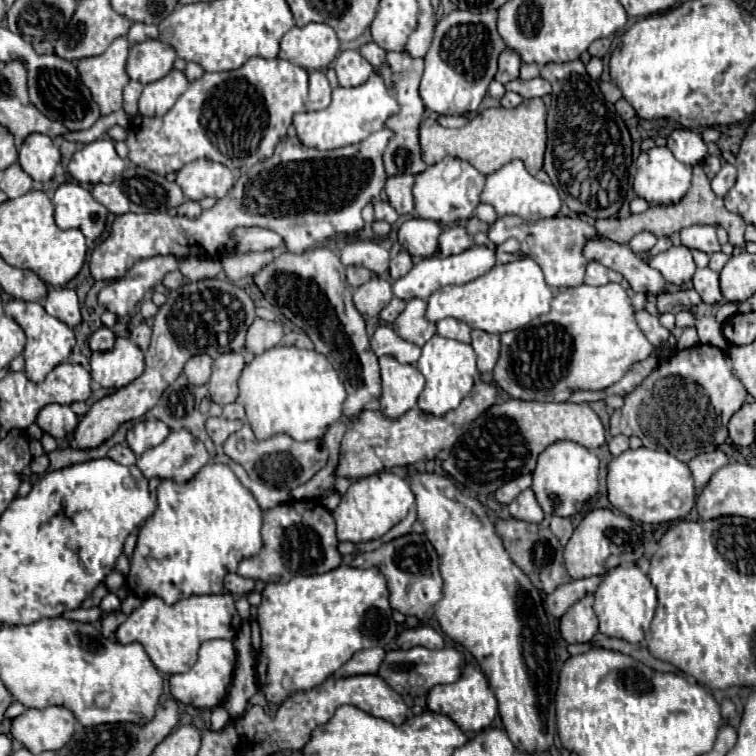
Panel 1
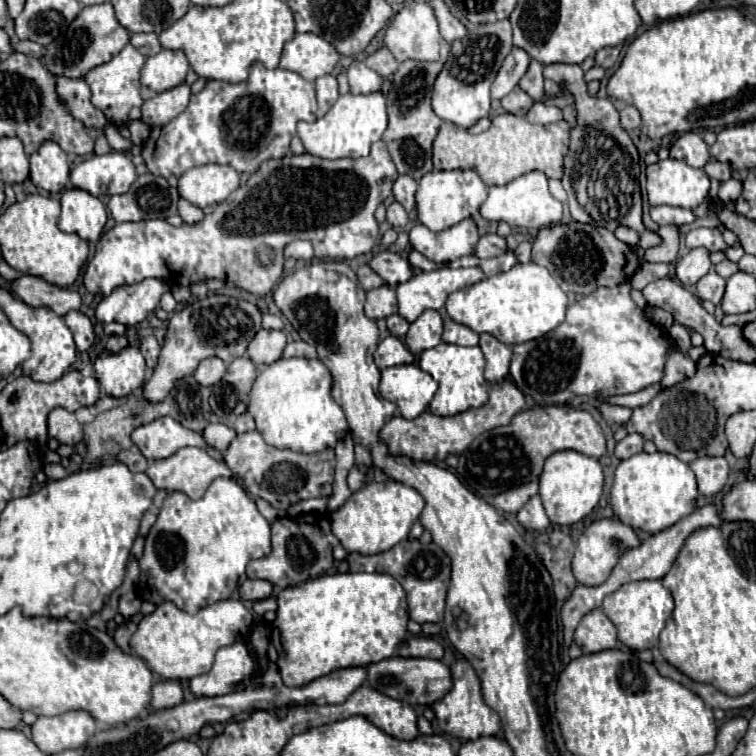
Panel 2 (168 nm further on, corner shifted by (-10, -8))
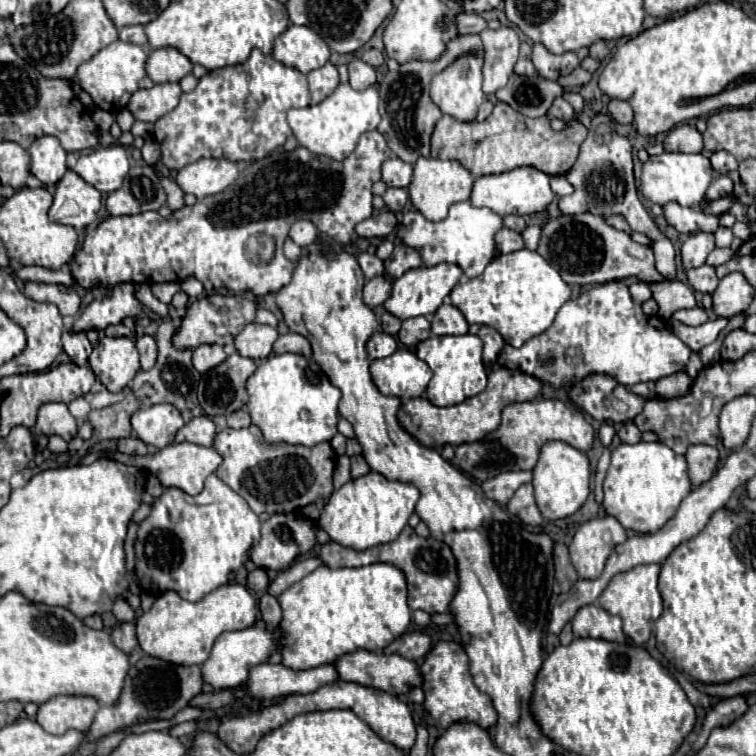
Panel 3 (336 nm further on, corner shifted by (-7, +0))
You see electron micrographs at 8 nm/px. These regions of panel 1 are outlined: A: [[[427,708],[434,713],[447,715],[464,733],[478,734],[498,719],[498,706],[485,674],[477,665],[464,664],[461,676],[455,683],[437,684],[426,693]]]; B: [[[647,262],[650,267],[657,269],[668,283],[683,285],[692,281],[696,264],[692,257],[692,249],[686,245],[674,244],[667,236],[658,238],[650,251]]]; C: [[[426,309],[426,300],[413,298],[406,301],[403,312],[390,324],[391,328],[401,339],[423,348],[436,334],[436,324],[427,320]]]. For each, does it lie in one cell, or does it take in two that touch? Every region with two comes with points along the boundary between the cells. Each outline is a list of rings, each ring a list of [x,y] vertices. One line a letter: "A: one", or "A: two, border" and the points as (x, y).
A: one
B: two, border (674, 244), (660, 252), (647, 259)
C: one

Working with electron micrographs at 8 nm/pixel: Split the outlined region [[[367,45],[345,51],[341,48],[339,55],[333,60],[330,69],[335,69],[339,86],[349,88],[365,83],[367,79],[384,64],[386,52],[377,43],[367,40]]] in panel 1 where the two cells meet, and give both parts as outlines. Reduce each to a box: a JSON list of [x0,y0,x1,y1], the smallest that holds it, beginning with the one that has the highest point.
[[357,40,386,70],[330,48,375,88]]

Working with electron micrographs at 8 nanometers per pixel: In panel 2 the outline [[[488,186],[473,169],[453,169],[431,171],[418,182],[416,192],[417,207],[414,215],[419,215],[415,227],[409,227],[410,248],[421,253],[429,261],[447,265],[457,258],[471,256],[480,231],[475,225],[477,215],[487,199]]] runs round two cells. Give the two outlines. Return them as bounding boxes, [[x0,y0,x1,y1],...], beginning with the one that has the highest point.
[[414,169,487,231],[409,219,479,265]]

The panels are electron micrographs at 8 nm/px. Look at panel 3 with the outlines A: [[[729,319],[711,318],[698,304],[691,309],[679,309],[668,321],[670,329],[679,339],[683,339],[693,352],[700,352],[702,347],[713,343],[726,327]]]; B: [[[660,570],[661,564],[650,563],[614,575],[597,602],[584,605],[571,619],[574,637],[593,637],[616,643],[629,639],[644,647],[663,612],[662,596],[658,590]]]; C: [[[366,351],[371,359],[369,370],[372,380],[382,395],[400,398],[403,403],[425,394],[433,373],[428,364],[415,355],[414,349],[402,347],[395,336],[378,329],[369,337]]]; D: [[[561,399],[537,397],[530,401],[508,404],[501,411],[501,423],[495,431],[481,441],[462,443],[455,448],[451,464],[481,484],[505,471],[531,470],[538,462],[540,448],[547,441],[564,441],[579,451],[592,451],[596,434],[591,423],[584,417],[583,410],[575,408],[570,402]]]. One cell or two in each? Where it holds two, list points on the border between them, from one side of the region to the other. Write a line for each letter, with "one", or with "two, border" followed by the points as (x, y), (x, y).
A: two, border (710, 319), (697, 325), (689, 325), (680, 320), (671, 320)
B: two, border (596, 602), (610, 614), (615, 614), (621, 620), (623, 633), (628, 638)
C: two, border (400, 345), (390, 354), (371, 360)
D: one

